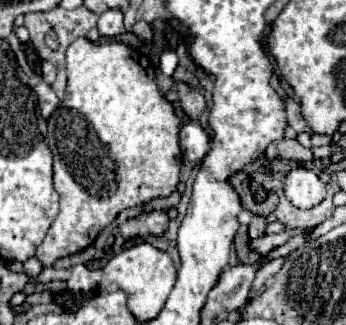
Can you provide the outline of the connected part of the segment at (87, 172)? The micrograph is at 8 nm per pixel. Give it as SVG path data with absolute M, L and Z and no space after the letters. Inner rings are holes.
M77 37L69 47L67 47L67 89L65 89L65 97L59 105L59 109L53 111L53 115L47 119L47 127L49 127L49 133L47 133L47 141L49 141L49 147L53 149L53 181L55 181L55 189L61 197L61 209L59 209L59 215L57 219L53 221L51 229L47 231L47 237L45 241L37 247L37 253L35 257L41 261L43 267L51 267L57 259L61 257L67 257L67 255L73 255L73 253L79 253L83 251L85 247L93 245L93 241L97 239L99 231L103 227L107 227L109 223L115 221L115 218L127 207L135 207L135 205L141 205L141 203L147 203L151 201L153 197L165 197L165 195L171 195L177 185L179 185L179 163L177 163L177 155L179 155L179 145L177 145L177 133L179 133L179 119L177 115L173 113L173 105L159 93L157 85L155 85L155 69L153 65L149 63L149 59L143 55L143 63L139 59L135 59L133 55L133 49L127 47L125 43L119 43L119 41L111 41L111 43L93 43L89 41L87 37Z

